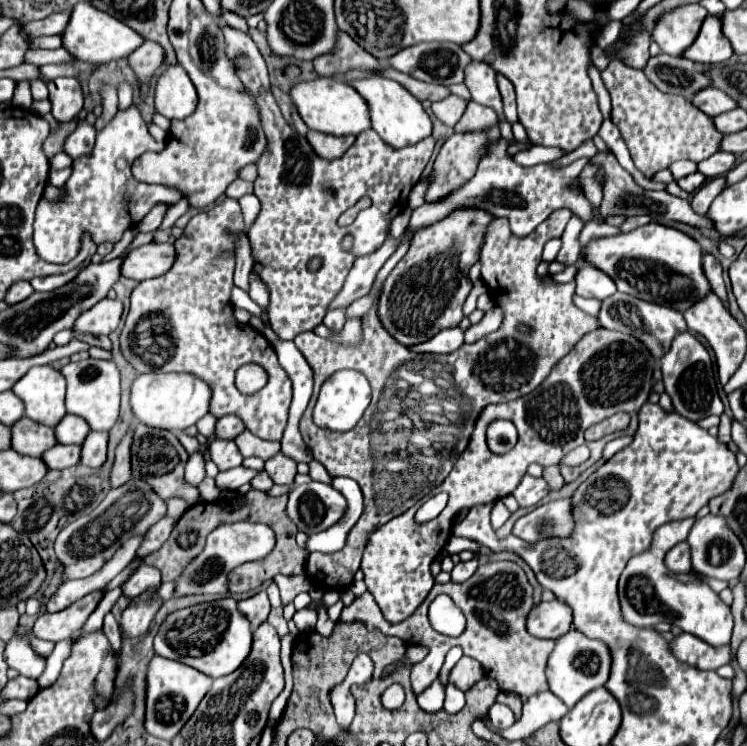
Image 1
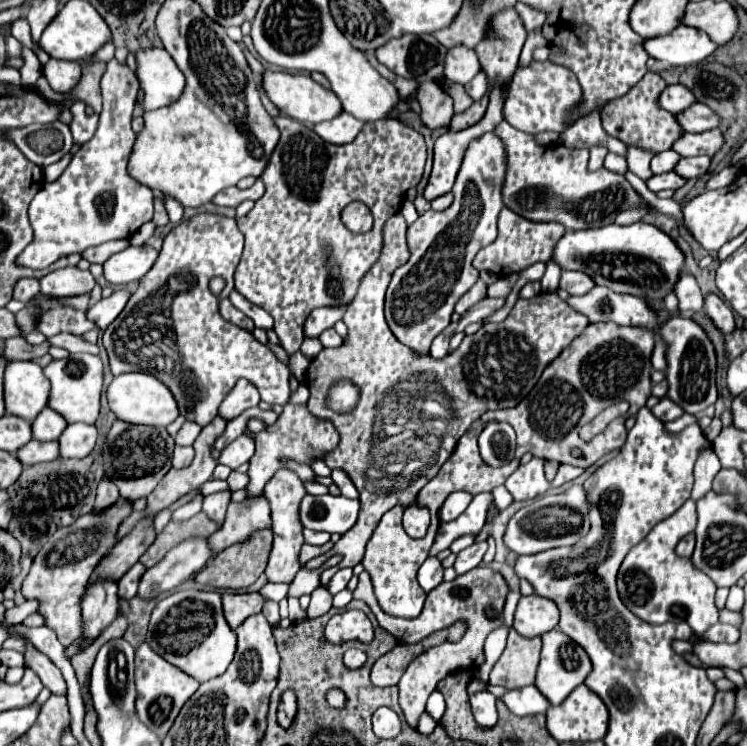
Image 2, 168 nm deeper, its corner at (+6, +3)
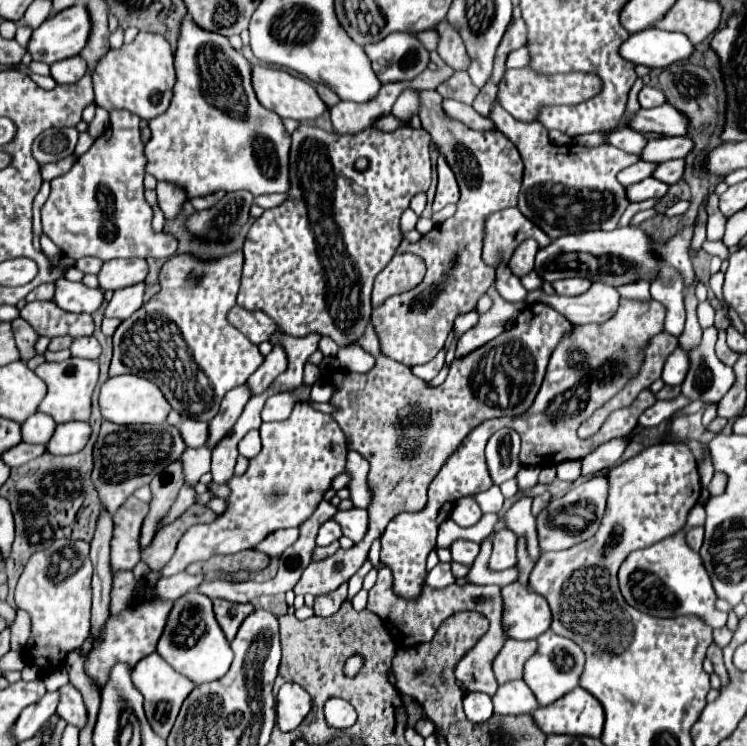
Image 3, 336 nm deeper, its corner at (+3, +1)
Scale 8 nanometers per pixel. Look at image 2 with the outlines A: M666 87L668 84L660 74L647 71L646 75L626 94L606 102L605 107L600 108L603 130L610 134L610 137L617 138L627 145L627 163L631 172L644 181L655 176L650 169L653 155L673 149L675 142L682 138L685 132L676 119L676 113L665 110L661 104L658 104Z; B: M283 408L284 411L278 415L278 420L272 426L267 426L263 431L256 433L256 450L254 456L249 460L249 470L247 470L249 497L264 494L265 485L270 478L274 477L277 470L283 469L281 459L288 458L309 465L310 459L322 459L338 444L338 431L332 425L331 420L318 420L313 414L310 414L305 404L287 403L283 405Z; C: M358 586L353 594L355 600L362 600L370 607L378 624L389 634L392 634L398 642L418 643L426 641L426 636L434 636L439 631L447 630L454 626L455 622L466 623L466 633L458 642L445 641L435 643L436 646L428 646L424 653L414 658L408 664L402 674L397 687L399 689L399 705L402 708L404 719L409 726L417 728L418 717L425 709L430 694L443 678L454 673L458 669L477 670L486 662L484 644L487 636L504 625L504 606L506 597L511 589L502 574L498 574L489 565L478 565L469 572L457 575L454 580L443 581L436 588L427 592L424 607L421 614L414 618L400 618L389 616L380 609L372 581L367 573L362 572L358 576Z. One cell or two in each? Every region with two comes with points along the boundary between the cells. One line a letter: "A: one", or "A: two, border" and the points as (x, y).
A: two, border (627, 146), (638, 146), (642, 150), (648, 150), (653, 154)
B: one
C: one

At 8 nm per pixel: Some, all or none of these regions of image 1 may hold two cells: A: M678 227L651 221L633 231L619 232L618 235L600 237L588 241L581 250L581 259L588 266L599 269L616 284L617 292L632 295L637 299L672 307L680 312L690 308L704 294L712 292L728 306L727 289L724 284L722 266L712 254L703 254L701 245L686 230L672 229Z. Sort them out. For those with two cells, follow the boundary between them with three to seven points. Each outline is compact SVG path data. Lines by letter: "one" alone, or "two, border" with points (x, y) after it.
A: two, border (703, 254), (701, 268), (710, 291)

